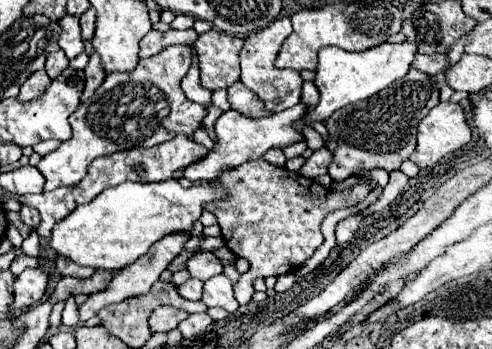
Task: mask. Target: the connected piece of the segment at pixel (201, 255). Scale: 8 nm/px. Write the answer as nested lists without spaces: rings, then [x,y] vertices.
[[[194,252],[186,262],[186,270],[190,272],[192,278],[204,282],[222,272],[222,262],[212,252]]]

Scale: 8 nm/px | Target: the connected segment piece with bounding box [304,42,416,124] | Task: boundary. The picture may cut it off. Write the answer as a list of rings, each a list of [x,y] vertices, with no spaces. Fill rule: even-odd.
[[[384,42],[376,48],[368,48],[362,52],[346,52],[340,48],[322,48],[318,52],[318,68],[316,68],[316,88],[320,90],[320,102],[314,110],[308,112],[304,118],[306,124],[312,122],[324,122],[328,116],[332,116],[336,110],[366,100],[380,90],[388,88],[392,82],[400,80],[412,66],[416,54],[416,44],[410,42],[400,42],[400,44],[390,44]]]

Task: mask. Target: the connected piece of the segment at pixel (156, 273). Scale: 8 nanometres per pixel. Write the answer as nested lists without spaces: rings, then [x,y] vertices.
[[[166,236],[164,240],[158,240],[152,246],[152,252],[148,252],[148,256],[140,256],[140,260],[136,260],[136,264],[130,264],[128,268],[122,268],[120,272],[116,272],[116,276],[112,278],[112,282],[102,292],[90,294],[88,300],[82,306],[78,306],[78,318],[82,322],[86,322],[92,316],[96,316],[104,306],[120,304],[122,300],[128,300],[132,296],[142,296],[142,294],[150,292],[152,284],[160,278],[160,274],[166,270],[166,266],[182,252],[182,246],[184,246],[184,240],[180,240],[180,236]]]

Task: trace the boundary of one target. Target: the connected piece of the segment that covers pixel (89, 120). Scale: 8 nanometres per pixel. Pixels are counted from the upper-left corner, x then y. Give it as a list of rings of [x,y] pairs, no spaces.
[[[168,46],[154,56],[140,60],[132,72],[108,74],[102,86],[70,116],[74,136],[38,162],[36,168],[46,176],[44,190],[50,192],[60,186],[78,184],[86,176],[86,168],[94,158],[142,146],[142,134],[144,146],[162,144],[178,134],[192,138],[202,126],[206,108],[188,100],[180,88],[180,80],[188,68],[190,48]]]

